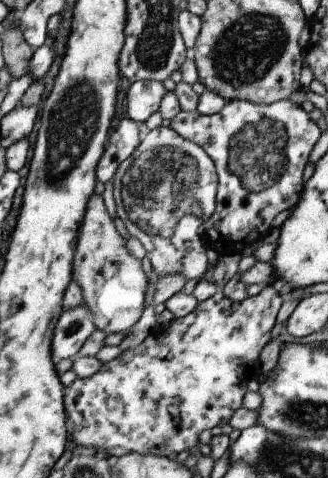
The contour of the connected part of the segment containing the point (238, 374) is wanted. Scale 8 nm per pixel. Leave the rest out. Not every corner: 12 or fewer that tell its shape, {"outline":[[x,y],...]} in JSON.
{"outline":[[277,286],[217,289],[63,387],[68,438],[166,457],[260,377]]}

